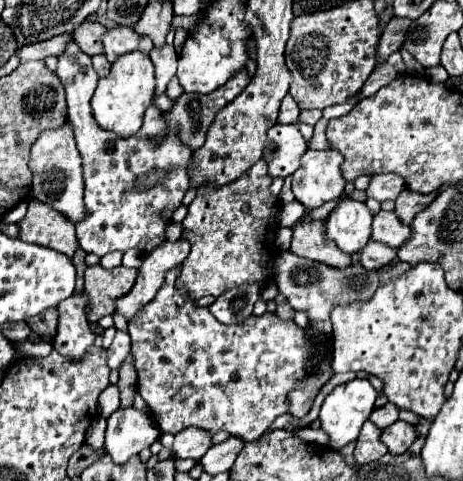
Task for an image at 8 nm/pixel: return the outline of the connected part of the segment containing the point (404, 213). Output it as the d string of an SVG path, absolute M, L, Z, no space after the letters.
M404 189L398 199L396 199L396 207L394 207L394 213L398 215L398 219L404 223L404 225L410 225L414 215L420 213L422 209L426 209L432 201L434 201L436 193L430 193L430 195L420 195L420 193L414 193L410 189Z

